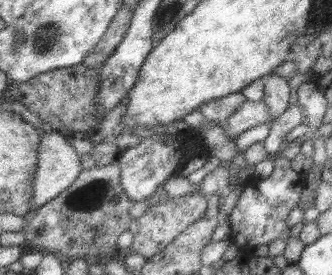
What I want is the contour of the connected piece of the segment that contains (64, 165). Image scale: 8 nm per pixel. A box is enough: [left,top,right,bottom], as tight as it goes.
[31,130,83,209]

